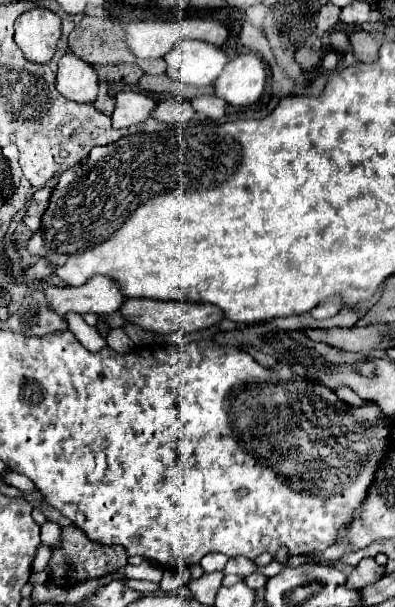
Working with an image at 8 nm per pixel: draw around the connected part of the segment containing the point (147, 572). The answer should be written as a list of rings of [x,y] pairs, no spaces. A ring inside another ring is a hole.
[[[148,559],[138,567],[128,565],[126,569],[118,569],[118,573],[126,575],[126,579],[146,579],[146,581],[156,581],[156,583],[162,579],[162,569],[154,561],[148,561]]]

